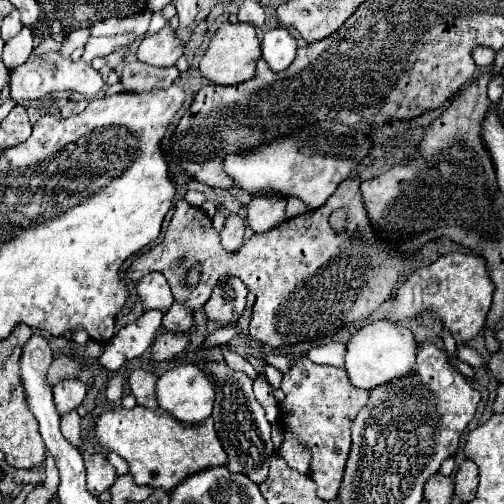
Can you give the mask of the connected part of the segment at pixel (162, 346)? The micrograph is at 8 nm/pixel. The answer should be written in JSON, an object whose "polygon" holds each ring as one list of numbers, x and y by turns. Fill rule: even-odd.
{"polygon":[[166,332,162,336,156,338,156,342,152,344,152,352,150,352,150,358,152,360,170,360,172,356,176,356,178,352,182,352,190,342,190,332,186,334,172,334,172,332]]}

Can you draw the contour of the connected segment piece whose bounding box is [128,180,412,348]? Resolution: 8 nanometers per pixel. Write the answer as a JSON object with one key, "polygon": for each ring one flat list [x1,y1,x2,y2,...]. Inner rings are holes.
{"polygon":[[348,180,340,184,322,208,290,218,268,232,252,234,240,252,234,254,224,252,220,246,220,234,212,228,208,214,180,200,164,240,150,252,138,256,128,276,140,280,146,272,162,272,170,280,174,298,192,312,208,302,218,278,238,276,256,296,250,336,270,348,280,348,286,344,330,338,350,322,362,324,392,296,392,288,400,272,410,266,410,260,412,258,396,256,390,244,376,238,360,198,360,180],[342,206,348,208,348,226,342,234,336,234,328,218],[180,258,184,258,184,262,176,264],[192,266,200,266,200,282,188,288,186,272]]}

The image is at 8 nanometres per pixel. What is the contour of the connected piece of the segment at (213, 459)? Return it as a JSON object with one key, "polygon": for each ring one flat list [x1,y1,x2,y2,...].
{"polygon":[[116,406,112,410,102,412,102,416,98,418,98,422,94,426,94,432,96,432,96,438,102,446,120,454,130,464,130,474,134,476,134,480,140,486,162,488,164,492,174,490,182,480,186,480,194,472,202,472,202,470,212,468,212,466,226,466,226,462,228,462,226,452,224,452,224,448,222,448,222,444,216,436,212,418,206,418,202,424,178,424,178,420,170,418,170,414,162,412,160,408,148,410,148,408,136,406,132,410,124,410,120,406]]}

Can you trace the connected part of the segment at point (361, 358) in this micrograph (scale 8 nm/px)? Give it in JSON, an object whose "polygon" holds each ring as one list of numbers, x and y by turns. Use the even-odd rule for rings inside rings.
{"polygon":[[372,320,360,326,354,334,350,334,344,346,346,346,344,368,348,372,350,382,356,388,364,388,364,390,376,388,380,384,386,384,390,380,410,374,414,368,416,340,408,328,394,324,390,320]]}

